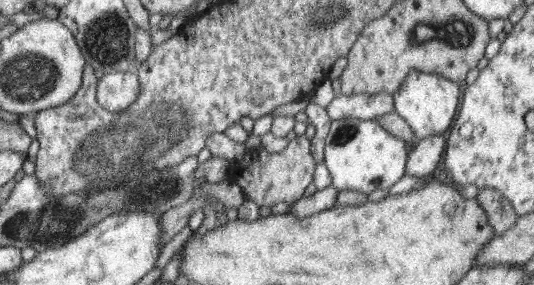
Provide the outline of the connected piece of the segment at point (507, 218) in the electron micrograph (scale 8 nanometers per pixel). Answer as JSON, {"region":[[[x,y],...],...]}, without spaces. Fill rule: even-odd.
{"region":[[[492,188],[481,189],[476,200],[480,202],[480,207],[484,208],[484,215],[488,216],[494,235],[504,234],[516,223],[517,215],[514,207],[500,191]]]}

